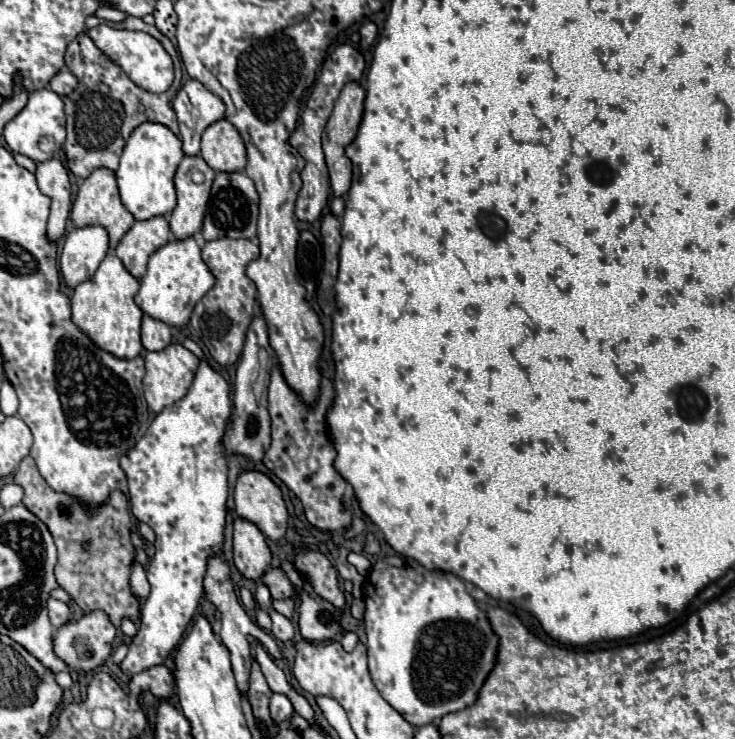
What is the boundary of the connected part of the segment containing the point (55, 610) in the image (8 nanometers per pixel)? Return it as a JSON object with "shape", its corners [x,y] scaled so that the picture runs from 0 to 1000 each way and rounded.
{"shape":[[[76,811],[65,813],[65,832],[68,832],[68,840],[71,840],[71,846],[76,851],[84,848],[87,843],[93,843],[98,838],[95,821],[90,816],[84,816],[84,813],[76,813]]]}

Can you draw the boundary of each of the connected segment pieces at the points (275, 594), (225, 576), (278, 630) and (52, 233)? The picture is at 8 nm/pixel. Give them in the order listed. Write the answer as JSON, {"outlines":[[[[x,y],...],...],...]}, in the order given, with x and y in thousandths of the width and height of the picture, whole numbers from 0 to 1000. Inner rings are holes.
{"outlines":[[[[367,767],[356,783],[354,783],[370,802],[370,811],[386,811],[386,808],[397,808],[400,805],[400,794],[392,783],[392,778],[381,770],[381,767]]],[[[294,751],[291,756],[286,756],[283,762],[283,775],[280,775],[280,783],[278,783],[278,800],[280,800],[280,808],[283,813],[288,813],[297,827],[302,829],[302,851],[299,851],[299,865],[302,870],[310,876],[313,886],[316,886],[316,908],[318,908],[318,916],[321,916],[321,927],[324,927],[324,935],[327,938],[337,938],[337,911],[340,911],[340,903],[343,903],[343,889],[340,889],[340,873],[337,873],[337,857],[341,857],[351,869],[371,888],[373,892],[384,890],[381,877],[374,863],[365,855],[359,854],[354,848],[348,848],[340,835],[335,832],[335,827],[329,824],[329,819],[324,816],[324,808],[318,802],[318,794],[316,794],[316,786],[313,786],[313,770],[310,765],[305,762],[305,756],[299,751]]],[[[373,824],[367,827],[367,835],[370,835],[370,859],[373,859],[376,865],[392,867],[392,865],[400,862],[403,851],[400,851],[400,846],[397,846],[397,840],[395,840],[392,835],[386,835],[384,829],[378,829],[378,827],[373,827]]],[[[71,212],[65,218],[49,221],[49,245],[54,258],[71,267],[71,283],[65,296],[65,323],[79,326],[87,318],[90,296],[98,283],[95,234],[82,215]]]]}

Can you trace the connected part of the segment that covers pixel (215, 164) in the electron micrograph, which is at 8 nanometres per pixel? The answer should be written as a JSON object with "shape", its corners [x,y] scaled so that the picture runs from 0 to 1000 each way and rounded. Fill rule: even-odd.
{"shape":[[[299,161],[275,180],[275,212],[291,231],[318,234],[335,226],[335,199],[316,166]]]}

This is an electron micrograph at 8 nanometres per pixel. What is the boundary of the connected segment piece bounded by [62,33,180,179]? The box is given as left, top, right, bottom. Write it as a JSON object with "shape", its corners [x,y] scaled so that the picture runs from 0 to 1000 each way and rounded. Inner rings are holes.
{"shape":[[[109,45],[109,50],[103,50],[103,55],[93,61],[90,91],[106,107],[106,118],[84,134],[93,161],[87,204],[93,212],[93,229],[106,242],[120,240],[133,226],[147,226],[158,231],[163,207],[171,196],[177,177],[193,164],[215,161],[242,180],[234,134],[245,123],[245,104],[239,104],[237,115],[226,126],[201,126],[188,115],[180,115],[174,101],[158,85],[152,85],[117,45]]]}

